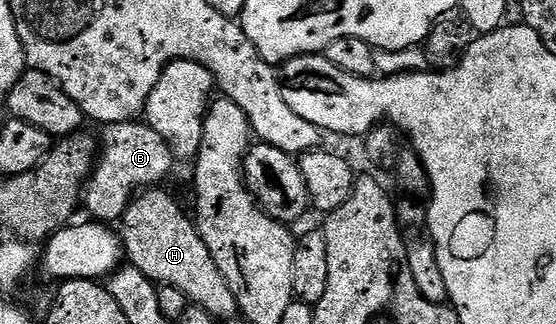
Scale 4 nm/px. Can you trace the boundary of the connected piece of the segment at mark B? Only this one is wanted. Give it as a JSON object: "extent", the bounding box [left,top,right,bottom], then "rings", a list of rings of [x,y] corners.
{"extent":[83,121,175,225],"rings":[[[145,121],[106,123],[100,128],[99,158],[85,181],[83,207],[89,210],[88,218],[102,225],[113,225],[121,218],[125,208],[138,194],[139,189],[153,189],[169,175],[175,158],[168,143]]]}

